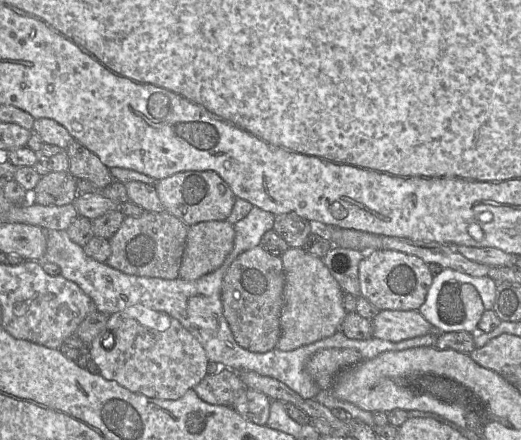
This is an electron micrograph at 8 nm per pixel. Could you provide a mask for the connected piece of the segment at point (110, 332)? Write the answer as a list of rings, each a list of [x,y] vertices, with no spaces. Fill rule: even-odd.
[[[148,307],[109,315],[105,329],[87,350],[103,378],[150,398],[177,400],[208,374],[209,359],[199,341],[177,319]]]

